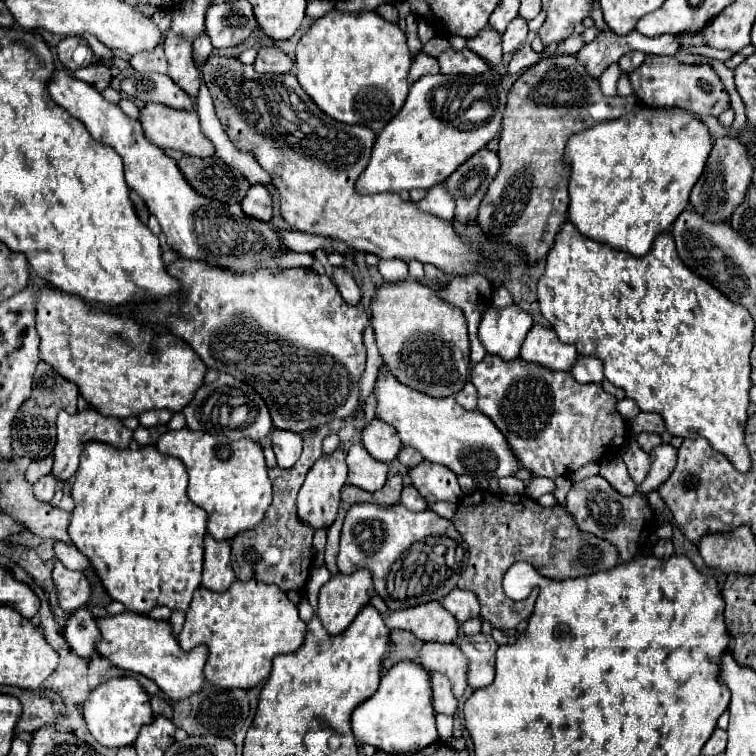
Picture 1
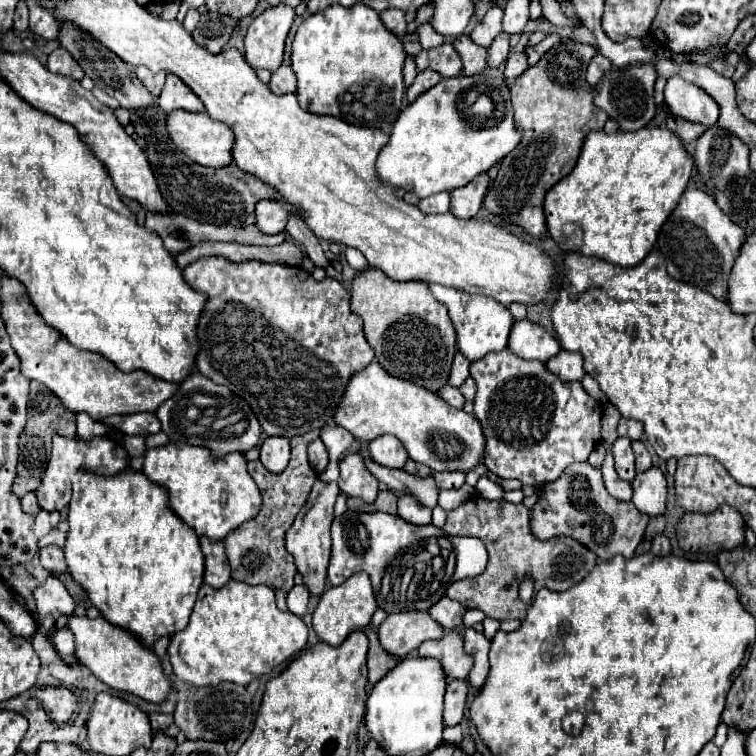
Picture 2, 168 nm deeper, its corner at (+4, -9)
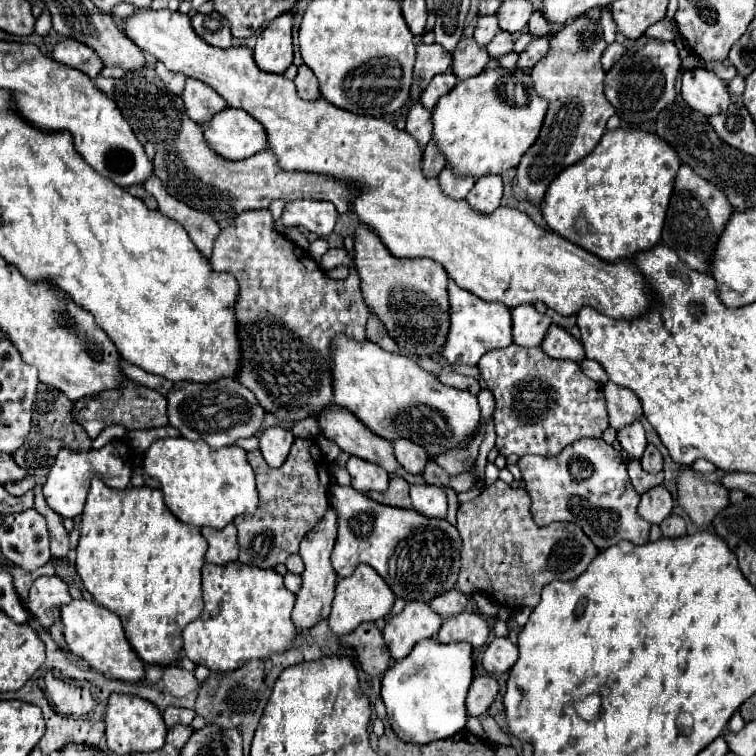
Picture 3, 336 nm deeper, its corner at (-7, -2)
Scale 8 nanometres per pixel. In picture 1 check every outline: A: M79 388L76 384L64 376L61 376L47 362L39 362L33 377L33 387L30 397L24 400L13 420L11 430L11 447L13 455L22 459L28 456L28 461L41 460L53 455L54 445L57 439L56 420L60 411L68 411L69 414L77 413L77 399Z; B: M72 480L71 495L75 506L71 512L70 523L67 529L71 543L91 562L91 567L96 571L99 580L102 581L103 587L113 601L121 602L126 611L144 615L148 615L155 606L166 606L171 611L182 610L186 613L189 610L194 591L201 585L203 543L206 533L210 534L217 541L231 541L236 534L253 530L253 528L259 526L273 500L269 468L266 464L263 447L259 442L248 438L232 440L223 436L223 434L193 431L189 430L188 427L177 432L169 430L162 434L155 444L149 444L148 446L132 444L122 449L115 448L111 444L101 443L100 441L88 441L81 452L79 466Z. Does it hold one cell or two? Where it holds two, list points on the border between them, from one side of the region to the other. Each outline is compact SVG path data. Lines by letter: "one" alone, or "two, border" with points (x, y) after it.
A: one
B: two, border (155, 444), (159, 451), (173, 455), (185, 467), (187, 496), (205, 511), (207, 532)

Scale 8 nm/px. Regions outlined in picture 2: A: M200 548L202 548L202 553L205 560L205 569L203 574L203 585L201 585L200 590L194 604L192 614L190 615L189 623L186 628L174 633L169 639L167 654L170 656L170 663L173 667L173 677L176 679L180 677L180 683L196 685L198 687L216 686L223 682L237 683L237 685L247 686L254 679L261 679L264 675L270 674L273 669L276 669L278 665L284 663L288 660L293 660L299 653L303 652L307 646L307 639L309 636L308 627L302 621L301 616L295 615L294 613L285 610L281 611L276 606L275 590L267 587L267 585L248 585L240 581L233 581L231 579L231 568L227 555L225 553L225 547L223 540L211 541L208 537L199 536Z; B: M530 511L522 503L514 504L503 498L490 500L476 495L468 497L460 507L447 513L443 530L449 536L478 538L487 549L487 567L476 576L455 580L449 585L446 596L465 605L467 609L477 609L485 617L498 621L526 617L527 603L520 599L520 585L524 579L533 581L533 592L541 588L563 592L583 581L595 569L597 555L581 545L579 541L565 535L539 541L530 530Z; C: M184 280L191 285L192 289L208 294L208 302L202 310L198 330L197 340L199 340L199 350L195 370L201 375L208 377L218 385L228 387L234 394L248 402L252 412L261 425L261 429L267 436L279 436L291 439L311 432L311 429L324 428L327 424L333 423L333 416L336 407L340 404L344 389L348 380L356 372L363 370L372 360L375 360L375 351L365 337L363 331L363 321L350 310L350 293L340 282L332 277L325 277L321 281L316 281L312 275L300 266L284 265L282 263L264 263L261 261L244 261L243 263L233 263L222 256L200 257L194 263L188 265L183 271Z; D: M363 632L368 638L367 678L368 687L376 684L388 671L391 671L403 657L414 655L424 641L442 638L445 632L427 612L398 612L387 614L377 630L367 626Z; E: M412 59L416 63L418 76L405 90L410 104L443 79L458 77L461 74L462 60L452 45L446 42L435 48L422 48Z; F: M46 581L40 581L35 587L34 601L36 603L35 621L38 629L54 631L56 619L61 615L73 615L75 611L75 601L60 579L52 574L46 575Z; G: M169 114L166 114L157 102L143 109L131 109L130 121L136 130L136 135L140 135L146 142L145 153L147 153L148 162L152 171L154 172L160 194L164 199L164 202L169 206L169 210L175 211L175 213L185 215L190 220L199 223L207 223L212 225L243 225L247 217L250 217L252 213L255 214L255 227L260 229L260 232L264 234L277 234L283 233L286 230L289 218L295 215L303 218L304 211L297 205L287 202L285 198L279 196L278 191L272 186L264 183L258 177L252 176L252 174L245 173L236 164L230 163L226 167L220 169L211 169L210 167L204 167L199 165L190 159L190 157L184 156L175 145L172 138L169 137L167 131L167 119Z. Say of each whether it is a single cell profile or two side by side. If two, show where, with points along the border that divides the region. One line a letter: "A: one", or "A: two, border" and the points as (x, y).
A: two, border (230, 577), (219, 588), (203, 584)
B: one
C: one
D: two, border (377, 630), (379, 644), (398, 660)
E: two, border (417, 73), (425, 68), (429, 68), (445, 77)
F: one
G: two, border (279, 198), (262, 198), (254, 207), (255, 213)

